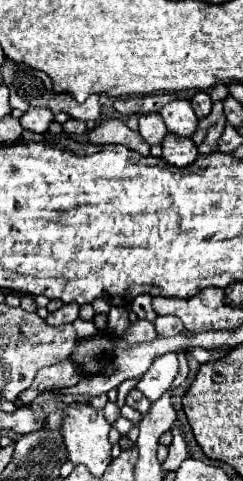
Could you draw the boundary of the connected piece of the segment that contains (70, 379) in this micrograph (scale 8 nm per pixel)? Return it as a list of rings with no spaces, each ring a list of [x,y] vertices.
[[[62,360],[54,366],[48,366],[48,368],[42,368],[32,386],[20,396],[20,404],[22,406],[28,406],[38,394],[42,392],[48,392],[48,390],[60,390],[60,388],[66,388],[66,386],[74,386],[78,382],[78,370],[76,370],[76,364],[72,360]]]

